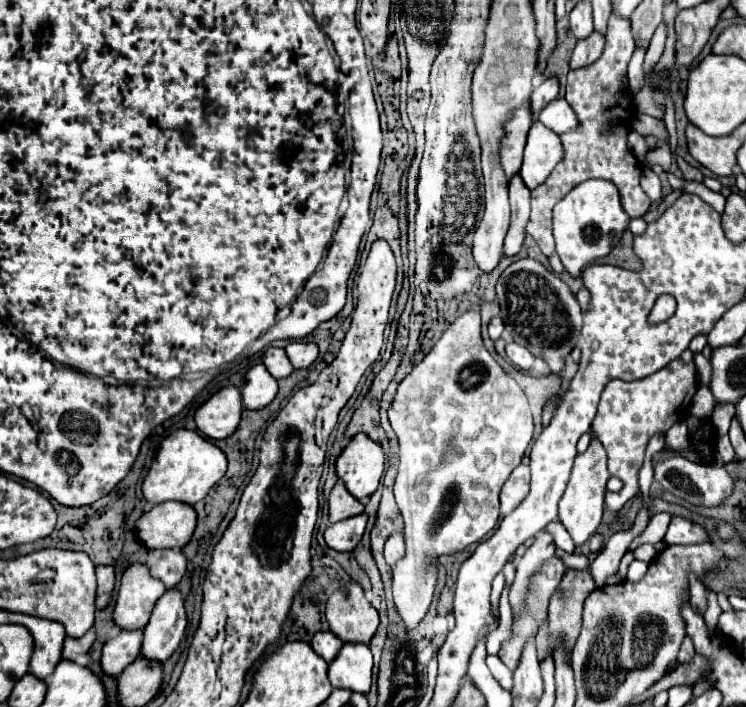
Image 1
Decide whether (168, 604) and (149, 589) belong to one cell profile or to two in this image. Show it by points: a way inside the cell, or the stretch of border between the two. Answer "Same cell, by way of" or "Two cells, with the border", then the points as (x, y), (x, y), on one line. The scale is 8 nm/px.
Two cells, with the border (143, 630), (143, 627), (145, 627), (145, 625), (149, 622), (151, 613), (153, 612), (153, 609), (155, 608), (157, 601), (168, 590)

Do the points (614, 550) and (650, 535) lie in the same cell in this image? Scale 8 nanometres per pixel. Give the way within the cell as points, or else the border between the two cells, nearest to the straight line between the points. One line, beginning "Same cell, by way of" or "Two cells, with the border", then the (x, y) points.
Two cells, with the border (627, 552), (633, 539), (638, 537), (647, 528), (650, 518)

